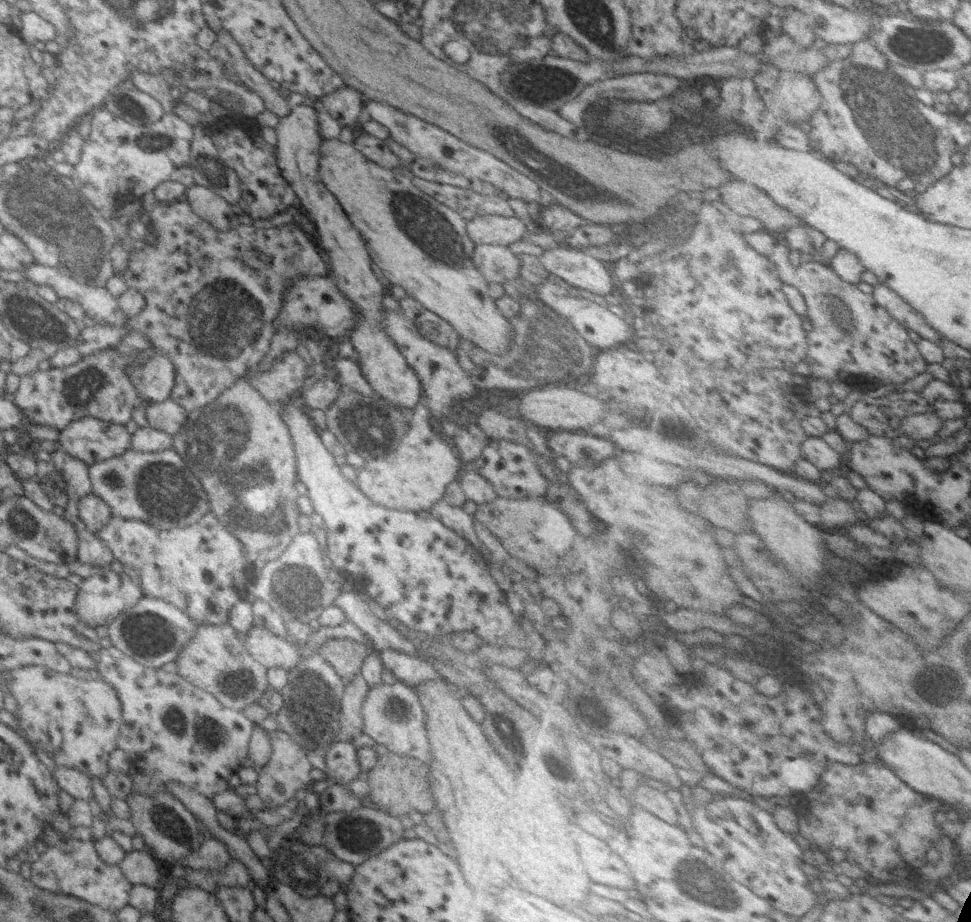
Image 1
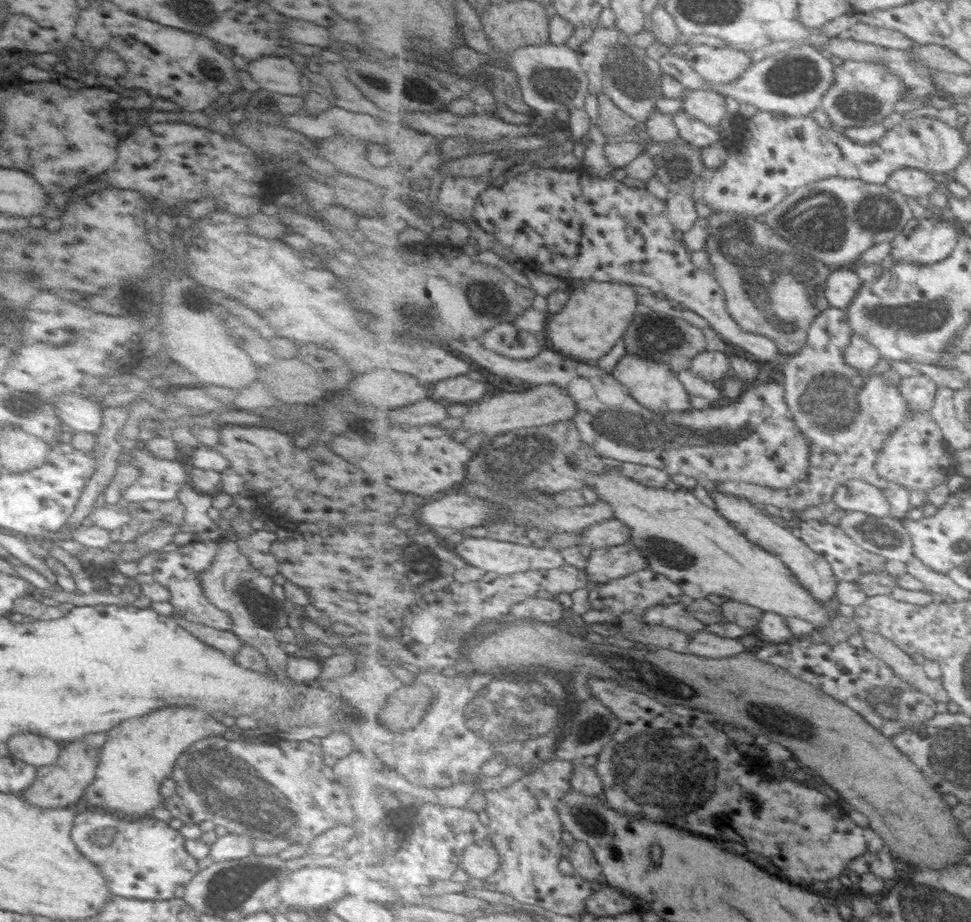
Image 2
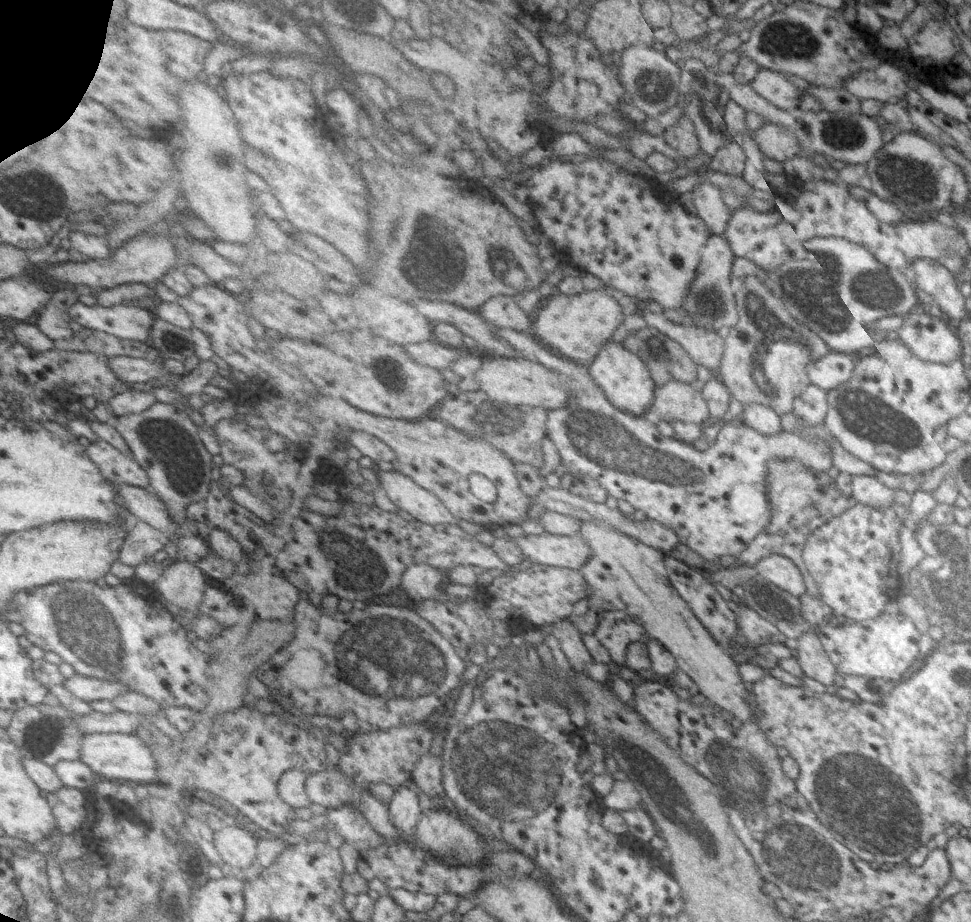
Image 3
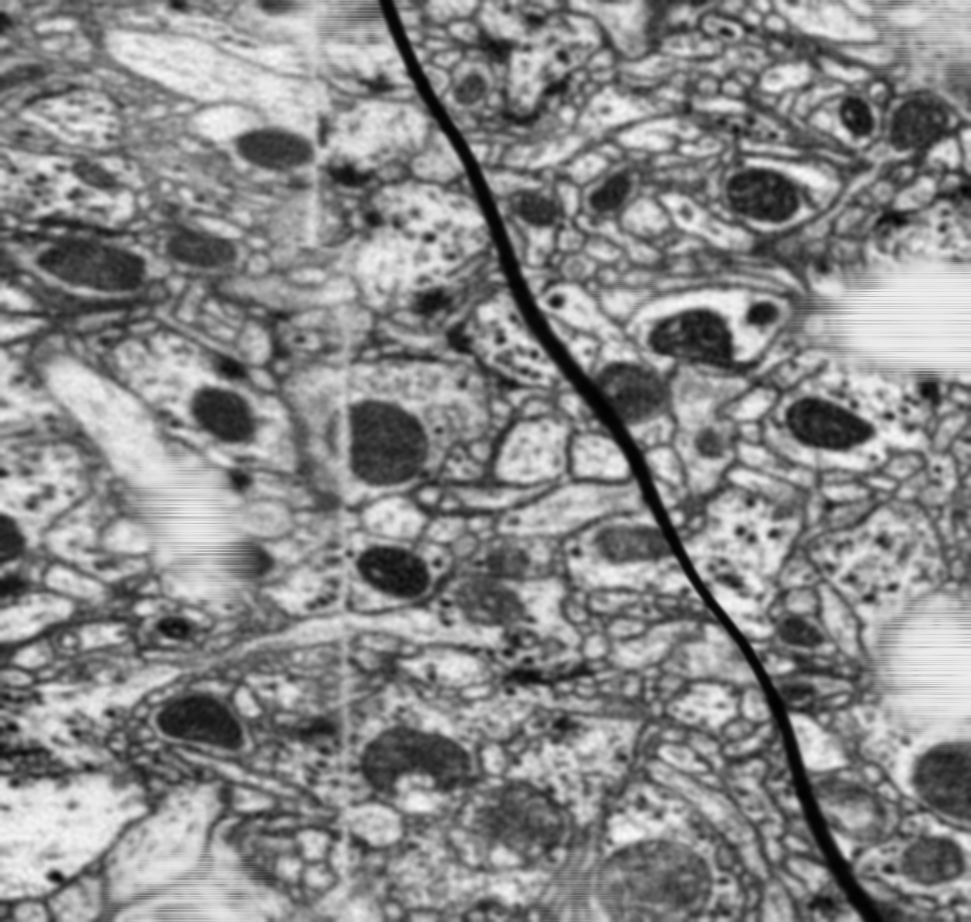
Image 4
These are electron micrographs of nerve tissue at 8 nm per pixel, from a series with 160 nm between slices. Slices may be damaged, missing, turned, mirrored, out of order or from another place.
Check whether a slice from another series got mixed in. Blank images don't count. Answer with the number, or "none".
none

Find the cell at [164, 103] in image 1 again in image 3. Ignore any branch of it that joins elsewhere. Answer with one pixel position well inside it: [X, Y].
[811, 655]

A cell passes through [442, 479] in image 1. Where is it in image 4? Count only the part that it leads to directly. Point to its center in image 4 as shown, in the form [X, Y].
[531, 452]

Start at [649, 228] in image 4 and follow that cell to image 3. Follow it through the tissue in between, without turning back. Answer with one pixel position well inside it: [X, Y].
[776, 143]

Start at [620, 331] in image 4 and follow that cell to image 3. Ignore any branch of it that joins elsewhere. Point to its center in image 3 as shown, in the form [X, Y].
[708, 202]

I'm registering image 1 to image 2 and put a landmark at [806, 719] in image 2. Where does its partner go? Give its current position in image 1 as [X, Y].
[341, 24]

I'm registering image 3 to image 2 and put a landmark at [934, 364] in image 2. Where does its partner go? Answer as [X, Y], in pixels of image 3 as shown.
[897, 475]

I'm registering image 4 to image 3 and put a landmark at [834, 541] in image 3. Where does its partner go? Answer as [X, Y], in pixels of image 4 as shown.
[844, 553]

